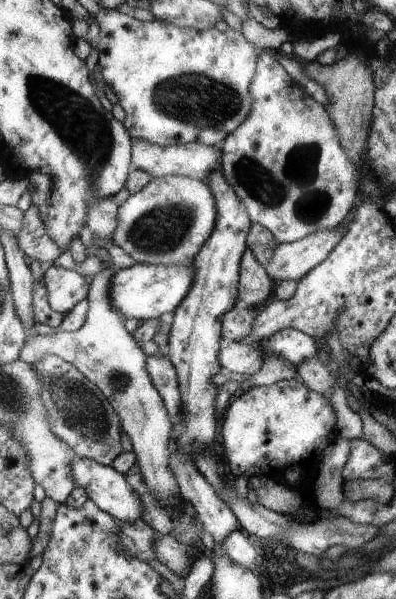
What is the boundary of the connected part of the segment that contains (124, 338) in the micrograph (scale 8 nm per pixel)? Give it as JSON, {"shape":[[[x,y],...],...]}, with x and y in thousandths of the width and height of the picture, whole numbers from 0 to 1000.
{"shape":[[[263,439],[255,444],[255,454],[245,454],[227,472],[220,496],[227,503],[225,518],[210,546],[182,554],[154,551],[134,559],[76,559],[68,553],[48,598],[58,604],[88,608],[119,591],[149,594],[197,613],[260,653],[280,678],[298,688],[311,718],[321,720],[321,728],[331,733],[361,805],[381,813],[381,821],[409,838],[412,848],[437,848],[437,861],[452,865],[427,891],[447,898],[452,891],[472,888],[487,861],[472,855],[472,838],[462,835],[449,800],[432,785],[432,691],[422,688],[417,668],[379,629],[376,613],[369,609],[376,596],[351,581],[338,559],[316,548],[316,528],[280,504],[280,471],[295,451],[270,447]]]}

